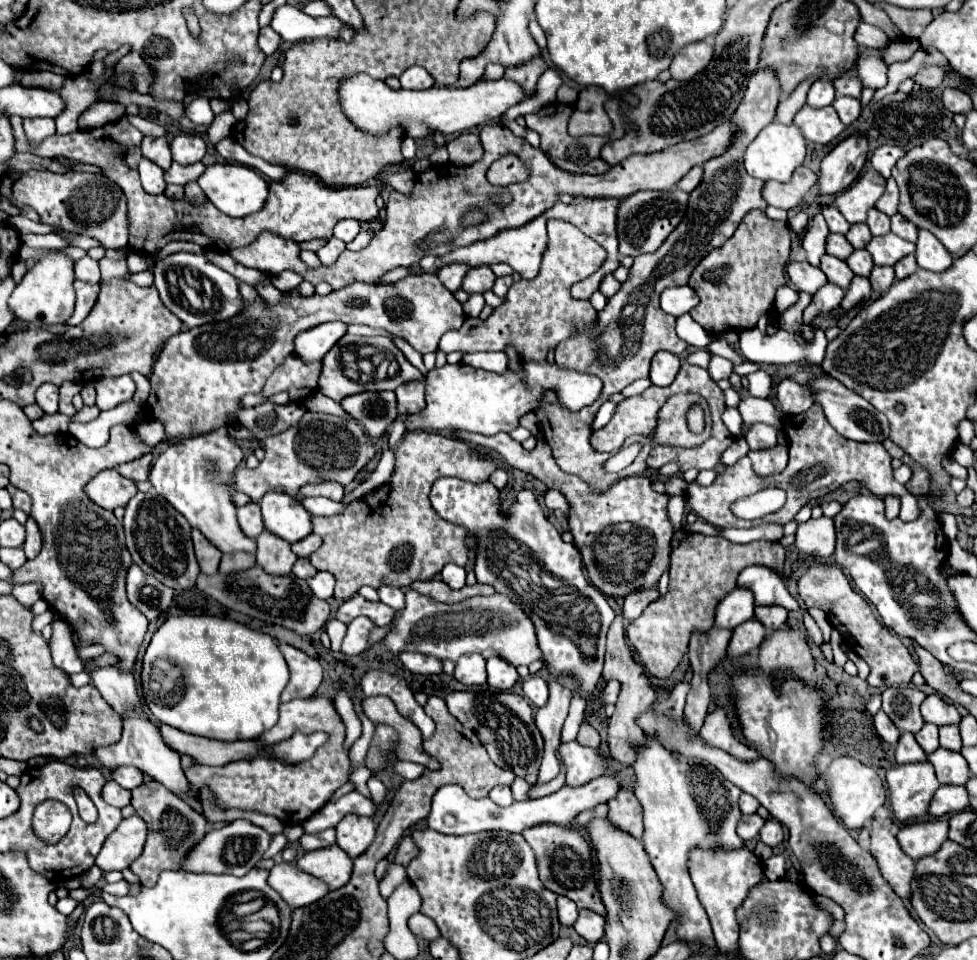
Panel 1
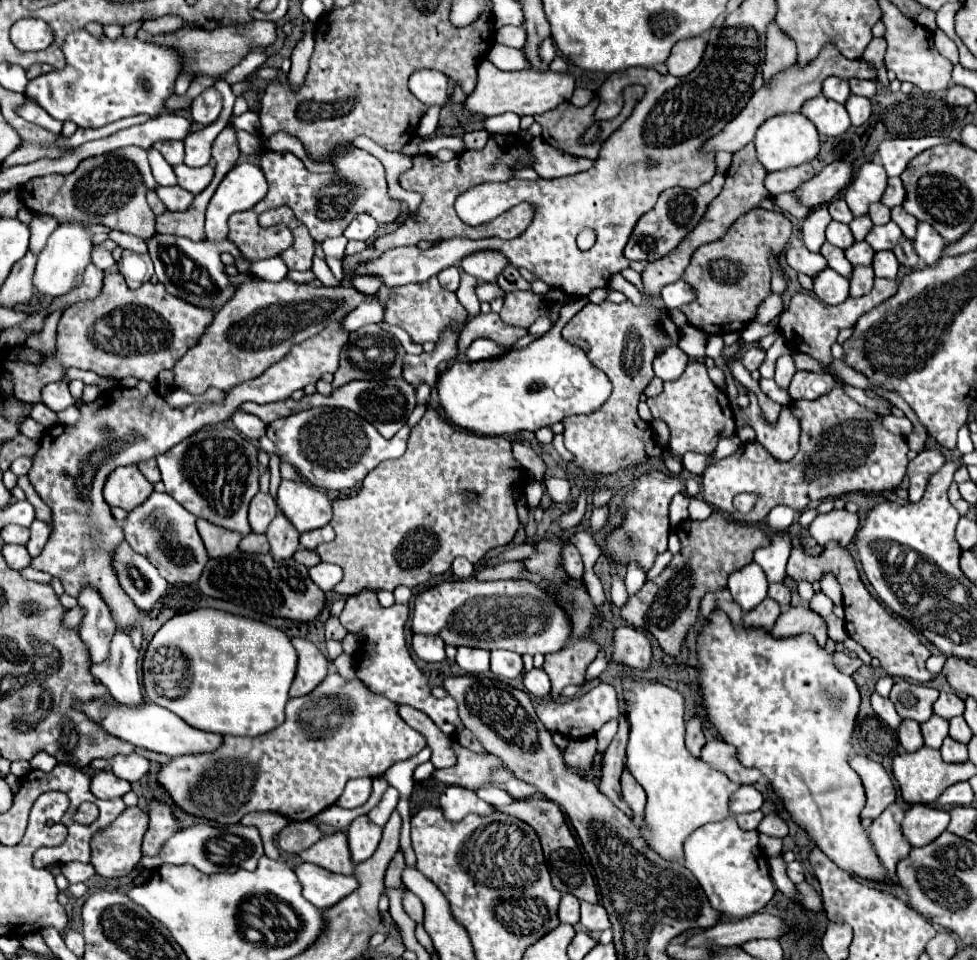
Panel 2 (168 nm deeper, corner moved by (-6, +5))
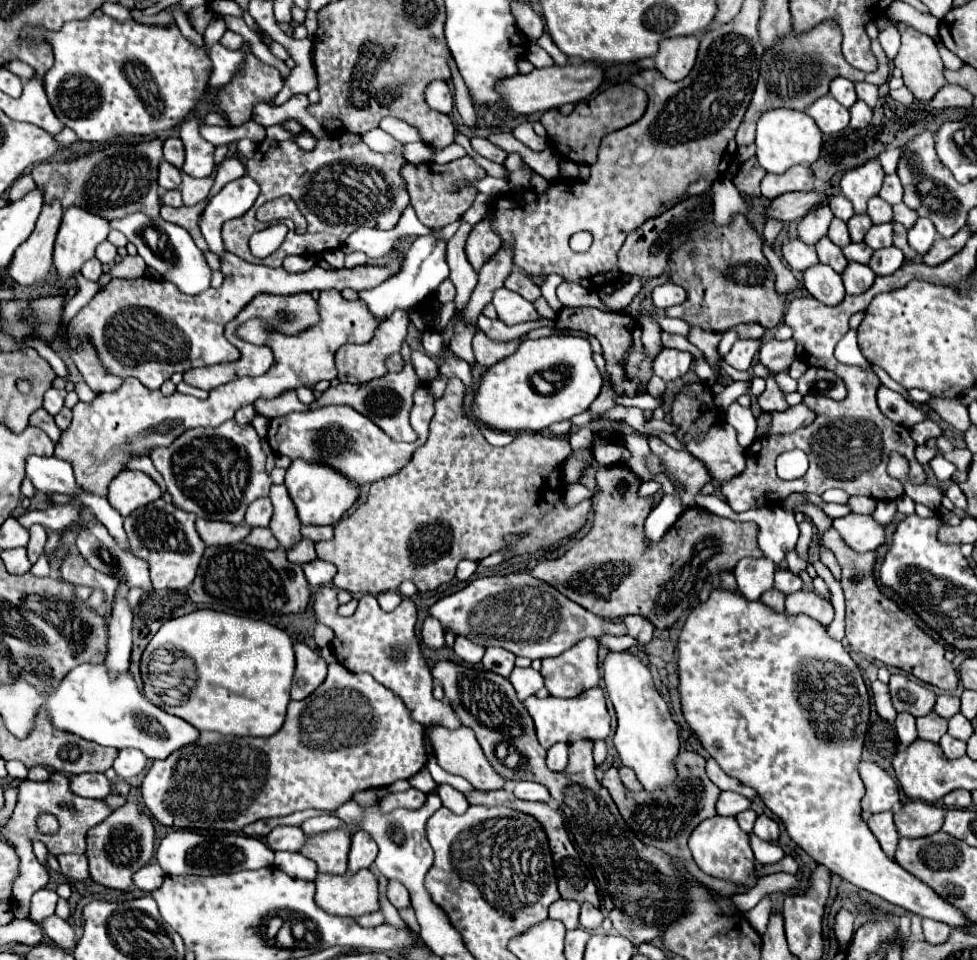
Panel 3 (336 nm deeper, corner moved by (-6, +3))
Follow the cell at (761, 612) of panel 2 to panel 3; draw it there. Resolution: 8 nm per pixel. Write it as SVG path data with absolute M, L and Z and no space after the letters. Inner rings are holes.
M771 589L771 591L763 593L761 601L763 601L763 605L767 605L769 609L773 609L773 611L777 611L777 613L781 613L781 611L785 609L785 607L783 607L783 603L785 603L785 595L779 593L777 589Z

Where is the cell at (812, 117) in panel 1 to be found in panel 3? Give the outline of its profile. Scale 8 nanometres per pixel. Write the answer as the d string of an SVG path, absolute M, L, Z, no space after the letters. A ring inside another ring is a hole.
M831 95L819 97L807 109L807 113L813 117L817 127L827 135L837 133L849 125L849 111L843 105L839 105Z

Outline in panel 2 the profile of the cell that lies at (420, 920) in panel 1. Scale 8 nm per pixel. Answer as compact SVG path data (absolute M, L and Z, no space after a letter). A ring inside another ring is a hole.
M411 891L403 893L403 909L407 911L407 915L415 921L421 923L423 921L423 903L419 897L415 897Z

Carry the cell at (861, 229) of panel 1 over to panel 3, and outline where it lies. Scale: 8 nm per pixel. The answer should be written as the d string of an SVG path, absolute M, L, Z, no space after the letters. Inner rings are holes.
M853 215L853 217L847 221L847 225L849 225L851 241L853 241L853 243L859 243L859 241L863 241L865 233L869 231L869 227L871 227L873 223L871 223L869 215Z

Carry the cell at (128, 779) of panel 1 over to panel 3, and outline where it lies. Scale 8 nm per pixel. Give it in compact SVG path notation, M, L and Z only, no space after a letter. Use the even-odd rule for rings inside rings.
M123 749L113 763L113 769L121 779L129 781L137 777L145 769L145 765L147 765L147 757L139 749Z

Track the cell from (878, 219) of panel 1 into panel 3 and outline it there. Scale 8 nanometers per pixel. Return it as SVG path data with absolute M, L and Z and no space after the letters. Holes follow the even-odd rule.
M873 197L873 199L869 201L869 209L867 209L867 215L871 217L871 221L873 221L875 225L893 221L891 205L887 205L887 201L883 201L881 197Z

